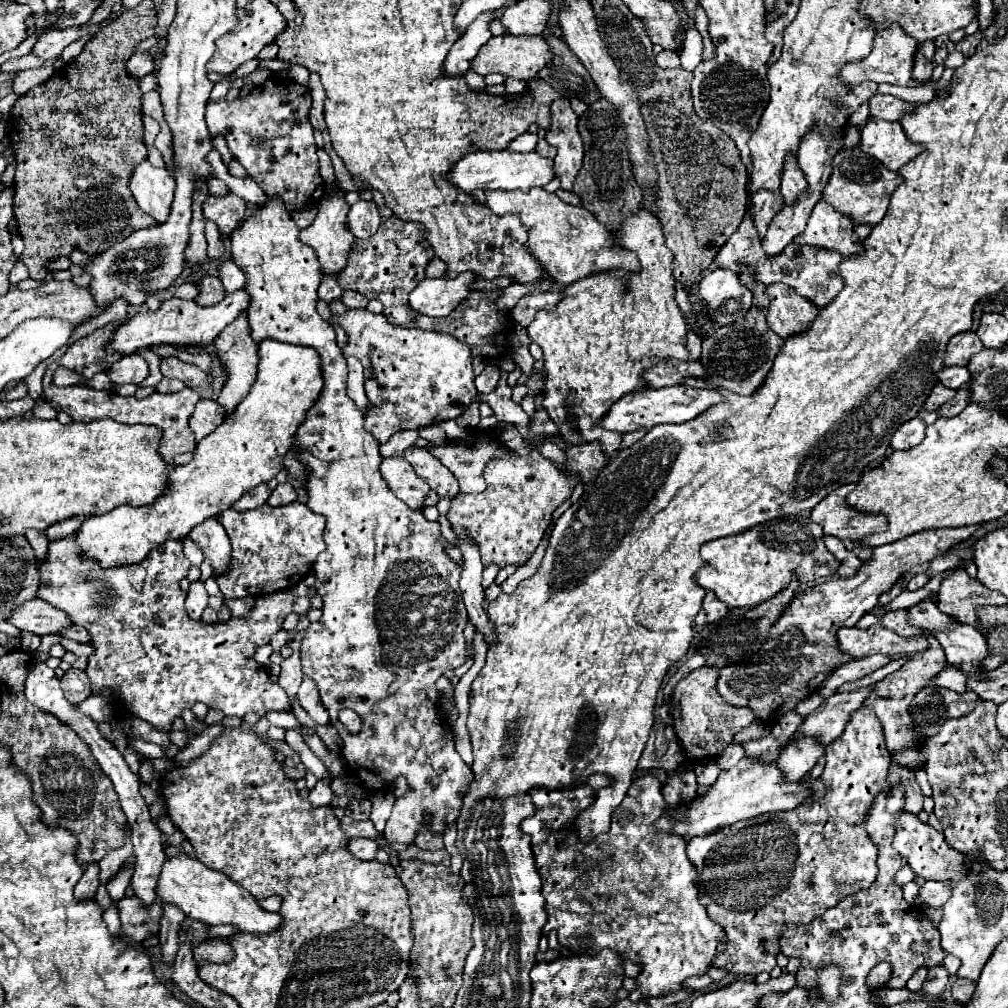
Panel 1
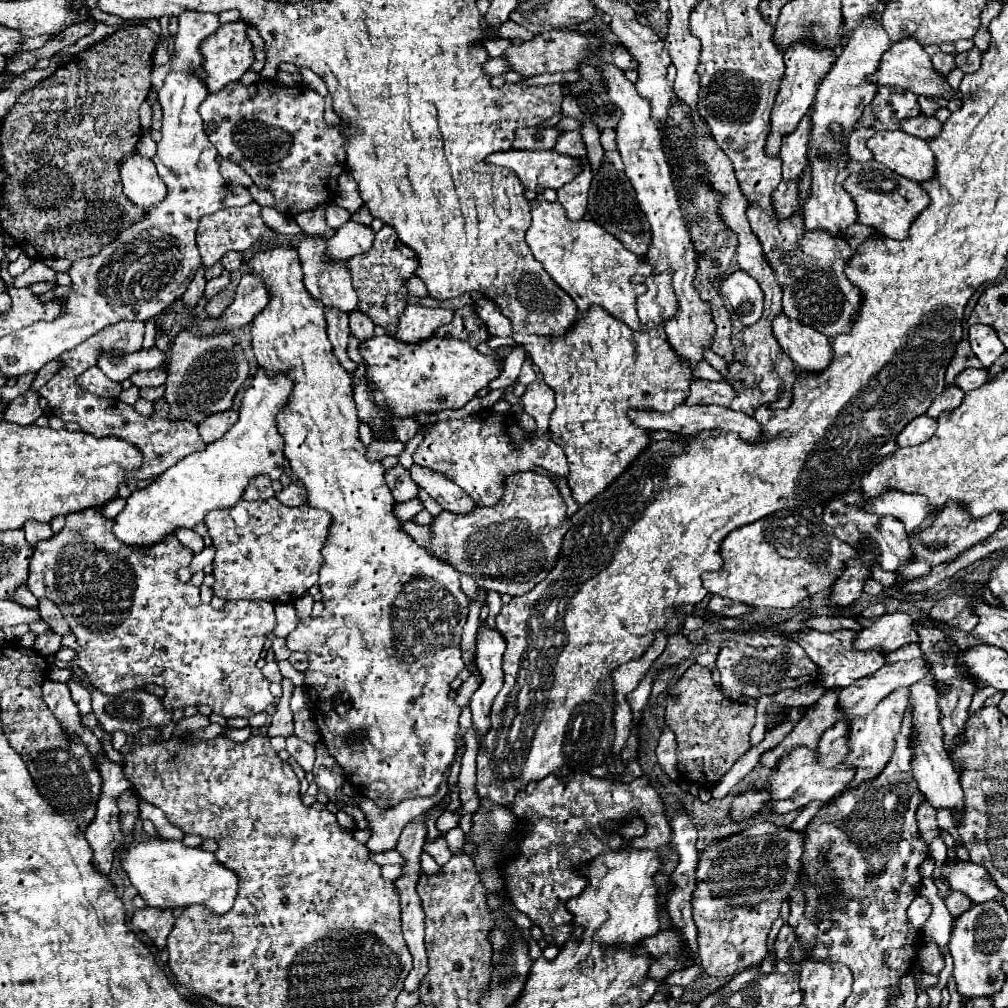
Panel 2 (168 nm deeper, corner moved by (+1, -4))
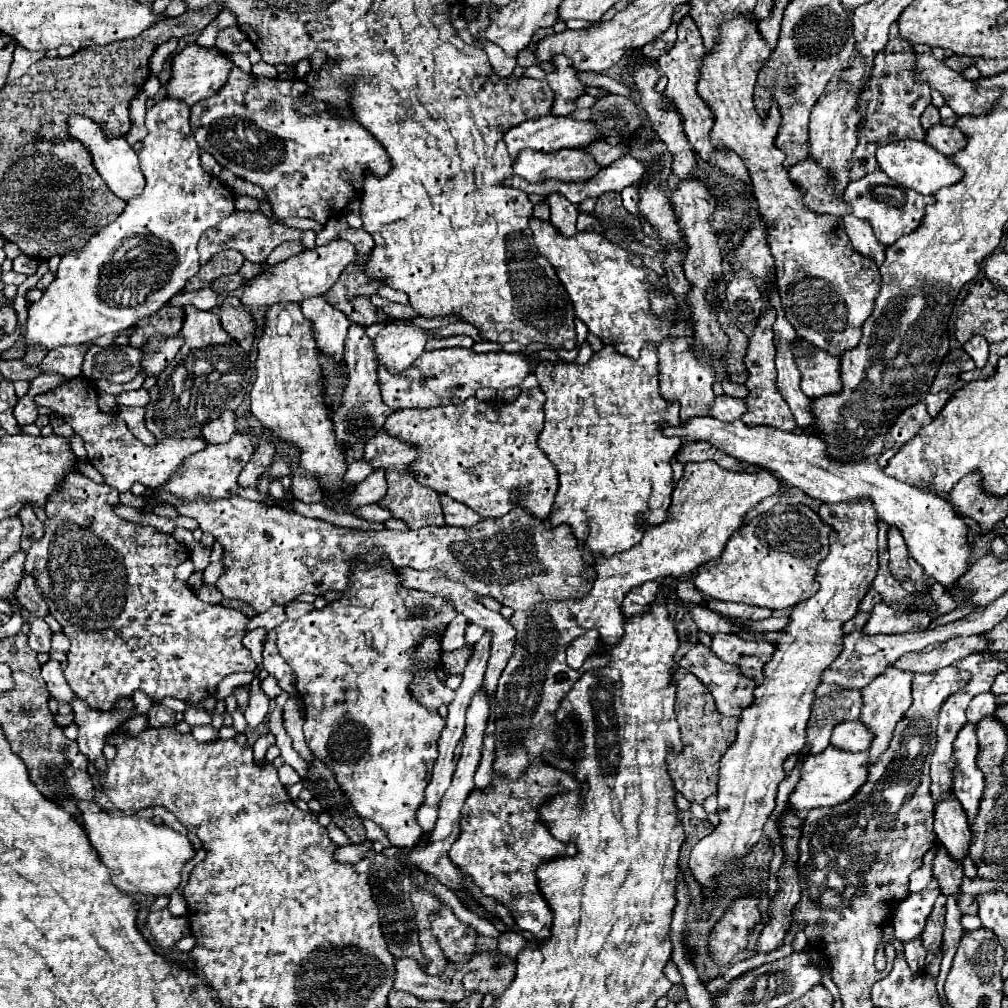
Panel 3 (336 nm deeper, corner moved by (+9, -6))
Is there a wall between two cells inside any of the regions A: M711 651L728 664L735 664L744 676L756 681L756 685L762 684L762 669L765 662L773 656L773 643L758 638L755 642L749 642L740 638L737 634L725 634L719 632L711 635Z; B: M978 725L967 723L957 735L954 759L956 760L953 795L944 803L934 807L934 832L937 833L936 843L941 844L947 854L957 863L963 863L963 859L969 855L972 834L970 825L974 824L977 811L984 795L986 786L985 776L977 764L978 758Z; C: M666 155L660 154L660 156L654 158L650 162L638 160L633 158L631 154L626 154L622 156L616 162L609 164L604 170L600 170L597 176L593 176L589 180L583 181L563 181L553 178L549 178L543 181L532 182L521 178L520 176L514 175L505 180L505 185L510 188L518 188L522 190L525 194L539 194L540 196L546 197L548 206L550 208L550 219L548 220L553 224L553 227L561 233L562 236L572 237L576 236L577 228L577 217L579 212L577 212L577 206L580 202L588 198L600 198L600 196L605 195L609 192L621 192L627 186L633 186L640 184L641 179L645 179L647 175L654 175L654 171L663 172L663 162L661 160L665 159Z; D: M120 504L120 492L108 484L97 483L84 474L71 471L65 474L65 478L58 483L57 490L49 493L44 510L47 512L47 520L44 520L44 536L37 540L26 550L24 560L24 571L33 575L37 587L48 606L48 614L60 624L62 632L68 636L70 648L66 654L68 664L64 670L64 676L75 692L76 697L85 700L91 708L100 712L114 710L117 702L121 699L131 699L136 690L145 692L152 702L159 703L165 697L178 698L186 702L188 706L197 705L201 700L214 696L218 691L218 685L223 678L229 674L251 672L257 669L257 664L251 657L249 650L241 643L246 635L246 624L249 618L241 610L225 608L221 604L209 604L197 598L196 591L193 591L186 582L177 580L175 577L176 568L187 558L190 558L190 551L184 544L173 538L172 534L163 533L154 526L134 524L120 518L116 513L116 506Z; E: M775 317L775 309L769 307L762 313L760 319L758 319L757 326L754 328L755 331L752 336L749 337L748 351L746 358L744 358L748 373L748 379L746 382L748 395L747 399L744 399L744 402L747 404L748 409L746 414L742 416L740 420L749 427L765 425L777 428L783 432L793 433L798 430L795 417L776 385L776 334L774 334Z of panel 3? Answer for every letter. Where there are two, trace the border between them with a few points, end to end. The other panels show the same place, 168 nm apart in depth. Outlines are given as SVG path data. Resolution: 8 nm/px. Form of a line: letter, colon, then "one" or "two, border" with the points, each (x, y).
A: one
B: two, border (953, 795), (964, 812), (966, 822), (969, 825)
C: two, border (546, 197), (556, 192), (577, 205)
D: one
E: one

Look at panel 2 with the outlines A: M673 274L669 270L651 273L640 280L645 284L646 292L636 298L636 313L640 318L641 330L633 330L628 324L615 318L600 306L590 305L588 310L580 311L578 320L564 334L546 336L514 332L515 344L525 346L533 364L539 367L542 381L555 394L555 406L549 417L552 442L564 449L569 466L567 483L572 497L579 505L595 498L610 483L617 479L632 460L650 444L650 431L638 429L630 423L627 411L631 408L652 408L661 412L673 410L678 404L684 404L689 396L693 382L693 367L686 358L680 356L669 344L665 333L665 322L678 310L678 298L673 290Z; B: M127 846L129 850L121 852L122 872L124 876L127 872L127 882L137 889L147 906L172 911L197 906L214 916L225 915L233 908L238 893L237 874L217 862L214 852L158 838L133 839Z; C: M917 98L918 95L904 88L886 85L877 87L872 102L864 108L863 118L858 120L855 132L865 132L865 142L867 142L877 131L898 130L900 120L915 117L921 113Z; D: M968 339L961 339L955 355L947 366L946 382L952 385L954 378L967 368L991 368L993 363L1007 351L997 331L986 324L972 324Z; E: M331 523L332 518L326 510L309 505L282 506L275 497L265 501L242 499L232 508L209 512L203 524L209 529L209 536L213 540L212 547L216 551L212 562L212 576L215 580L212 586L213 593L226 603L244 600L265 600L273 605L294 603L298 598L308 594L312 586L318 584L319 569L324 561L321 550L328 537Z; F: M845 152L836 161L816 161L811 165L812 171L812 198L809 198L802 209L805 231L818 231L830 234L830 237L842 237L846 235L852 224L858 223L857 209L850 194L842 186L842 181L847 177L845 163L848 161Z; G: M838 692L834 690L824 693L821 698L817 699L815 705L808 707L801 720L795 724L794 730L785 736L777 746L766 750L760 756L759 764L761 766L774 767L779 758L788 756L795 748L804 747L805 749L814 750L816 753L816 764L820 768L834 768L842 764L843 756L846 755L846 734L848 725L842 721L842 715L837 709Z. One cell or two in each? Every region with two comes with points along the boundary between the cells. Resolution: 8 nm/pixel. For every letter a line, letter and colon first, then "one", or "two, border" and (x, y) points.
A: one
B: one
C: one
D: two, border (968, 338), (972, 352), (984, 366)
E: one
F: one
G: two, border (841, 721), (839, 720), (831, 725), (820, 736), (814, 751)

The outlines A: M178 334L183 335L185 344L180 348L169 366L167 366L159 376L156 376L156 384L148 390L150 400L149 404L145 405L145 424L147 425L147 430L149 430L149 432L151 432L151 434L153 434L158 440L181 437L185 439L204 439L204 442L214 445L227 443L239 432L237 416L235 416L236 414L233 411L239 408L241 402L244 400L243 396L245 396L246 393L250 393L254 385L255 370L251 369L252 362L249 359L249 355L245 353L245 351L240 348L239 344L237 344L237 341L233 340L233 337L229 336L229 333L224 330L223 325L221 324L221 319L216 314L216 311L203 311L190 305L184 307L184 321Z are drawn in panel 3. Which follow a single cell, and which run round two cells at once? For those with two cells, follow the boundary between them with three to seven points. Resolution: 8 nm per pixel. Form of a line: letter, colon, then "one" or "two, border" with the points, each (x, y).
A: two, border (232, 411), (230, 409), (225, 410), (212, 417), (200, 429), (204, 438)

